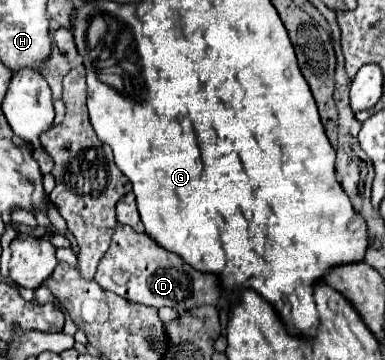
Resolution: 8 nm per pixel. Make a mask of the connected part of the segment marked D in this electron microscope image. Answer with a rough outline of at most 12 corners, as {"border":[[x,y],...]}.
{"border":[[116,225],[94,279],[156,309],[216,305],[216,277]]}

